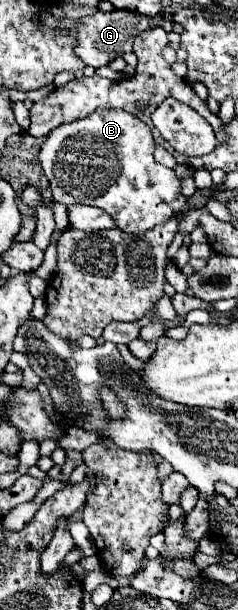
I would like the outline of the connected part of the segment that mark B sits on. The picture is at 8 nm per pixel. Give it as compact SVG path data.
M95 110L85 118L75 122L67 122L57 126L49 132L45 144L41 146L41 166L51 184L53 200L65 206L73 204L87 204L103 208L107 214L113 216L115 224L127 234L141 234L147 232L169 218L173 218L185 204L187 198L181 194L181 178L175 170L161 166L155 158L155 140L151 128L139 120L135 114L125 110Z

